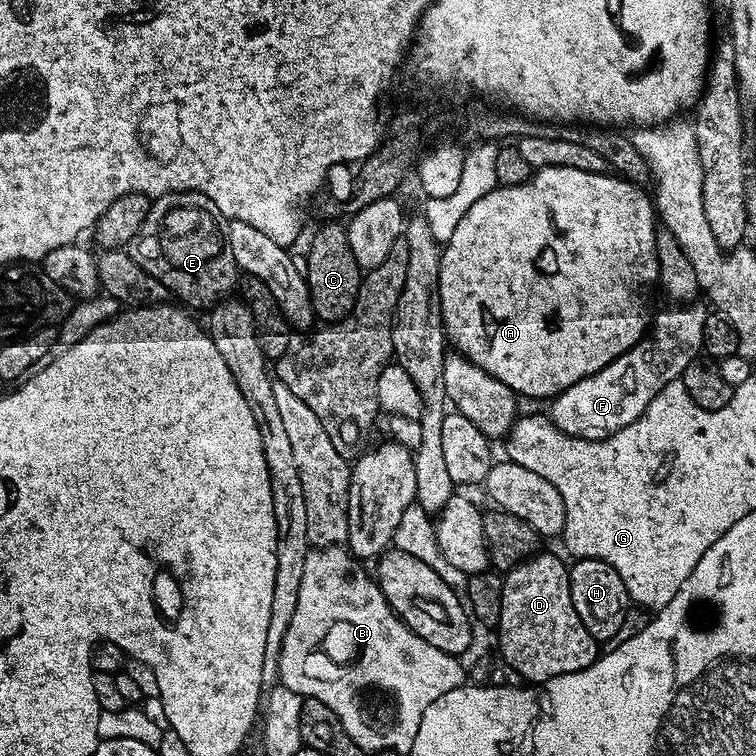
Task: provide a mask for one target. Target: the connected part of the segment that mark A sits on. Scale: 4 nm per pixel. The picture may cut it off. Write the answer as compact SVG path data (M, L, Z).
M554 166L553 168L535 169L527 182L519 184L518 186L506 186L505 188L497 186L493 192L486 194L486 198L478 198L478 202L474 202L474 206L470 206L470 210L466 210L465 216L462 217L462 222L458 222L458 226L454 226L448 243L443 245L440 254L440 273L438 274L440 313L444 319L444 330L451 347L459 352L460 355L465 356L474 366L478 366L484 370L486 374L498 378L498 382L506 382L506 386L510 386L510 390L520 398L524 398L524 396L545 396L545 398L557 396L559 392L564 392L570 386L574 386L574 382L582 382L582 378L586 378L590 374L602 370L610 362L614 362L622 354L626 354L626 350L630 350L644 337L644 333L647 332L650 327L650 317L654 312L654 308L648 305L648 288L644 284L655 285L660 279L660 267L658 266L658 258L656 257L658 213L654 207L653 197L649 195L649 193L647 196L644 191L645 189L641 187L641 185L631 184L630 181L625 180L624 177L619 174L574 170L570 166Z

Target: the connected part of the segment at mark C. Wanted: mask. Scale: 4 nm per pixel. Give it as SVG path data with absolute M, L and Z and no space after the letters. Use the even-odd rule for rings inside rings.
M328 222L312 236L308 244L308 298L312 315L320 322L343 320L354 306L356 295L360 289L362 269L354 258L354 250L350 250L350 238L347 227L340 222Z

